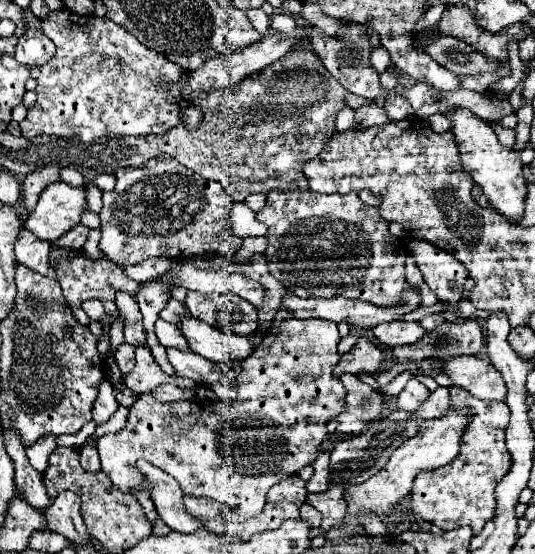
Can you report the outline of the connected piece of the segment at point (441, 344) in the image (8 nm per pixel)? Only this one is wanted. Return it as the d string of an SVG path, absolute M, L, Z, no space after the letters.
M465 319L463 323L445 321L435 331L427 333L413 345L395 347L393 359L409 355L409 361L419 361L423 357L451 359L459 355L477 355L483 347L483 327L477 319Z

